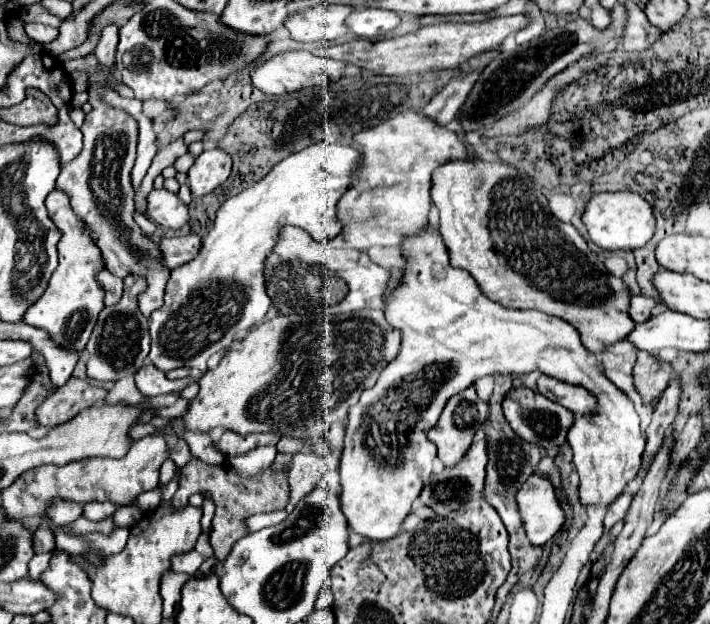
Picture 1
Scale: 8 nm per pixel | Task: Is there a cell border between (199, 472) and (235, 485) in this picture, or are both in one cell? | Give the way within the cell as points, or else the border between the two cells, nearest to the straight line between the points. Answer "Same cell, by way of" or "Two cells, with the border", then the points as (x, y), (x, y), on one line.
Same cell, by way of (221, 474)

